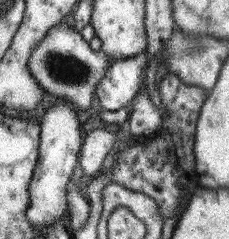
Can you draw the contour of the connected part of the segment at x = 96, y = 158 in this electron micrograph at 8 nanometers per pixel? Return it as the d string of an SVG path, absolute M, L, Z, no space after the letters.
M96 128L87 132L79 149L77 174L94 176L97 171L100 171L102 162L114 141L116 141L115 133L106 129Z

